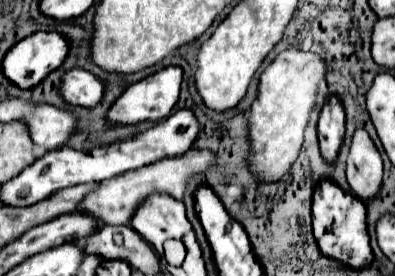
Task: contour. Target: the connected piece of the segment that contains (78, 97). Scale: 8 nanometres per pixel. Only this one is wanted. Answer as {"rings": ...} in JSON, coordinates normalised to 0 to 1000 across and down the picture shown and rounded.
{"rings":[[[200,246],[170,254],[149,312],[149,341],[170,377],[215,391],[235,391],[241,377],[251,377],[261,355],[261,326],[266,312],[246,275]]]}

